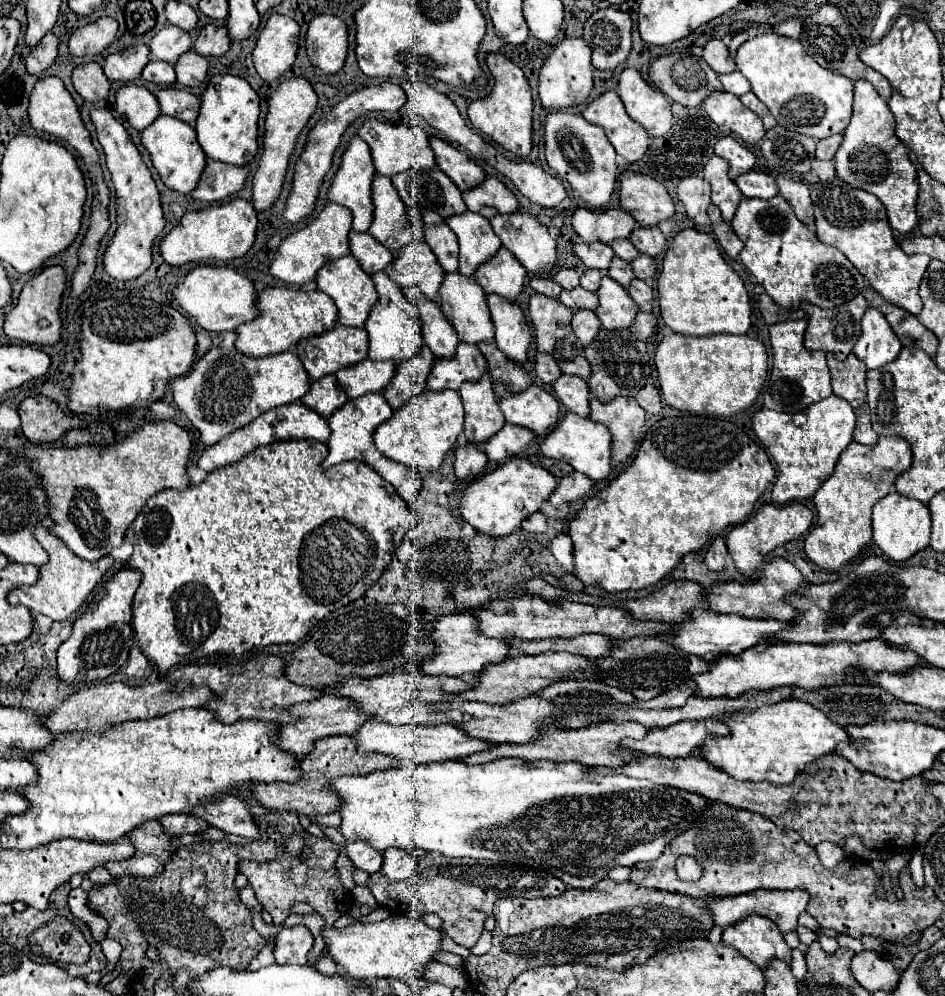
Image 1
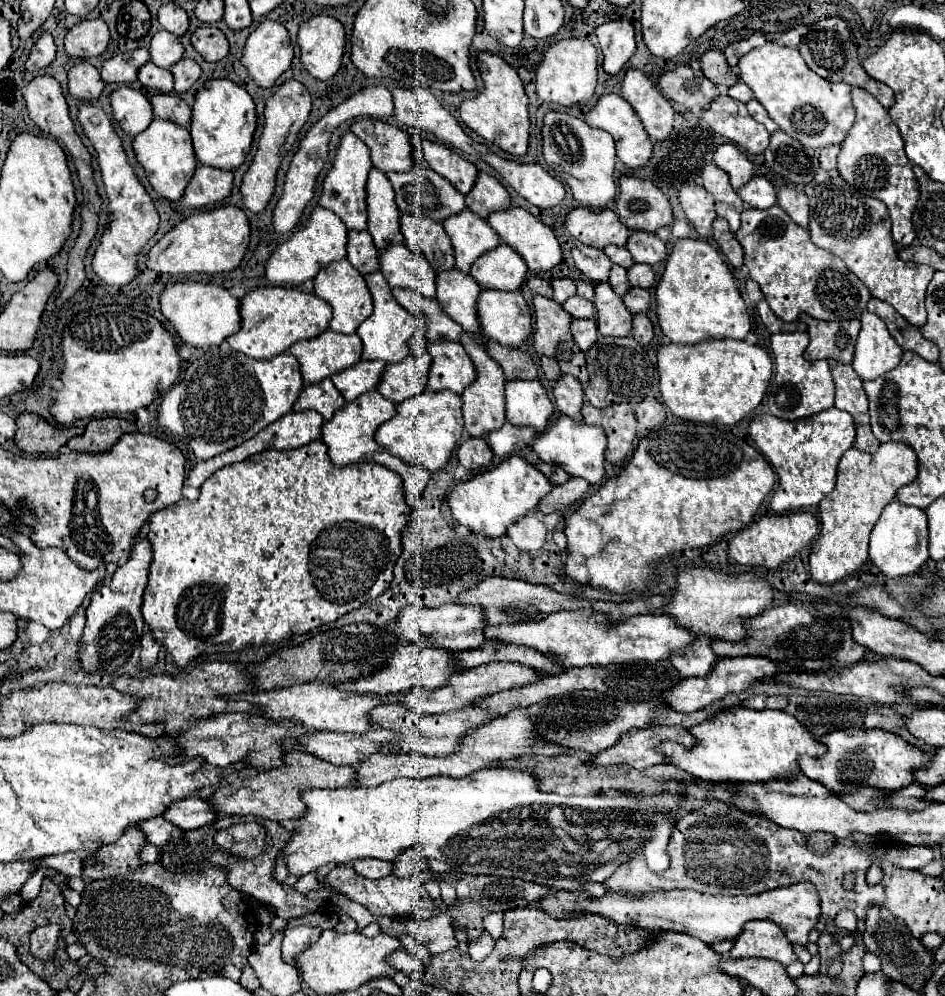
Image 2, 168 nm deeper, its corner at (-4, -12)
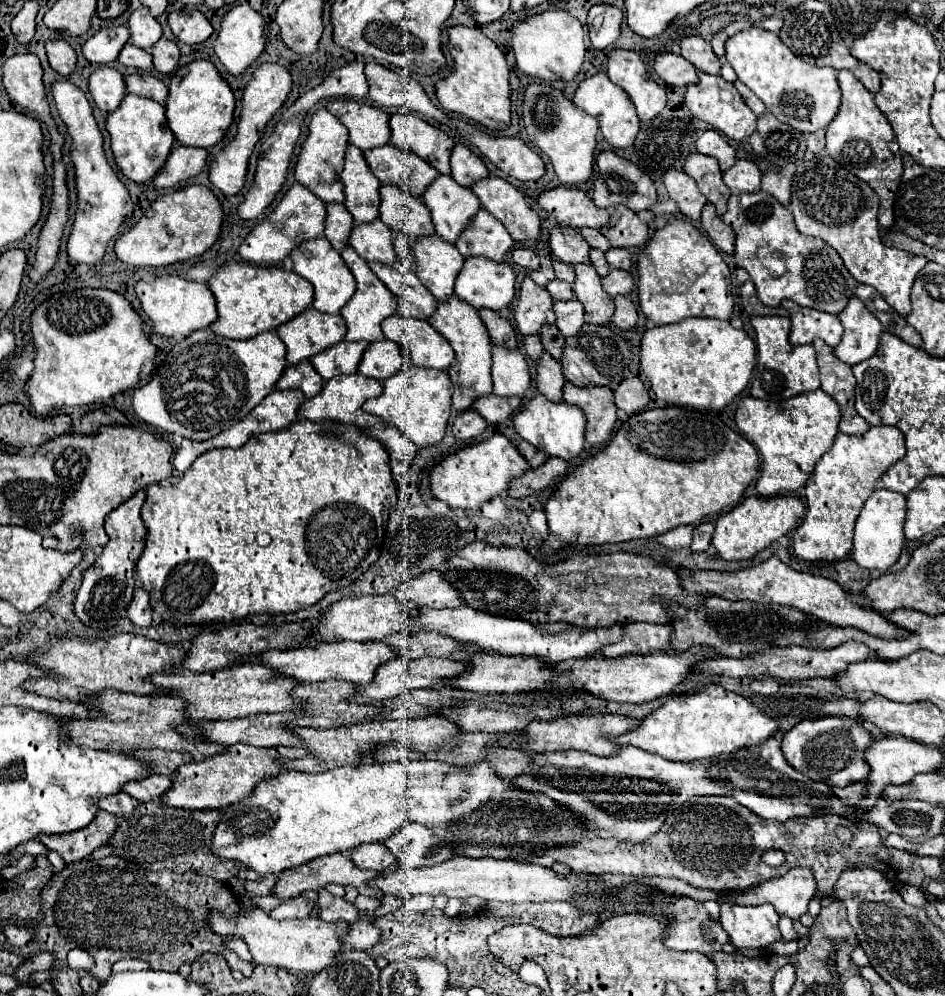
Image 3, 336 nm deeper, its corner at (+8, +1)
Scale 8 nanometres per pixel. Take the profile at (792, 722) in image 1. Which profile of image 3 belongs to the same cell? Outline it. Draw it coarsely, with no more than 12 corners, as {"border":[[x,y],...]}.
{"border":[[713,686],[613,738],[693,762],[775,738],[779,720]]}

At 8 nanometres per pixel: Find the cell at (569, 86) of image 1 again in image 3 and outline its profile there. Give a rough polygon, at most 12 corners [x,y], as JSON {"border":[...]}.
{"border":[[565,10],[513,26],[517,68],[541,82],[581,70],[583,28]]}

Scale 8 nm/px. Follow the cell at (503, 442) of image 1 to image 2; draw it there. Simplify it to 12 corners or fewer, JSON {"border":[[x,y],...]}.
{"border":[[513,427],[501,429],[487,435],[497,457],[509,457],[519,445],[531,445],[533,427]]}

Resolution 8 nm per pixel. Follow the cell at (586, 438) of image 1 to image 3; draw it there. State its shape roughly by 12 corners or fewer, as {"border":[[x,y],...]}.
{"border":[[535,394],[513,416],[523,440],[569,462],[587,418]]}

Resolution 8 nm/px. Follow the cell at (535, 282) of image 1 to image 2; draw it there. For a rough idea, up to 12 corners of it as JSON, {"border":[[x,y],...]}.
{"border":[[533,275],[527,281],[533,293],[553,297],[551,283]]}

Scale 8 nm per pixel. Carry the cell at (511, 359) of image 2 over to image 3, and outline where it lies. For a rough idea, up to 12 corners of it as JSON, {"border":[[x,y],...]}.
{"border":[[481,310],[493,346],[517,348],[515,332],[493,310]]}

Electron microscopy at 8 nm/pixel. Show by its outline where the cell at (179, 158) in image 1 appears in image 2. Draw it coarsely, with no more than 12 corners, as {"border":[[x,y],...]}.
{"border":[[155,117],[133,137],[155,193],[179,201],[197,167],[189,131]]}

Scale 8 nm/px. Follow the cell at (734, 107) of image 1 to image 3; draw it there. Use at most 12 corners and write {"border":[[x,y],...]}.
{"border":[[699,72],[685,104],[731,140],[755,132],[757,116],[737,88]]}

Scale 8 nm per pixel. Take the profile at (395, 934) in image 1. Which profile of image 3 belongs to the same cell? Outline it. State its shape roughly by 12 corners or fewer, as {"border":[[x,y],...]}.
{"border":[[261,908],[211,928],[257,964],[297,976],[337,962],[349,922],[273,920]]}

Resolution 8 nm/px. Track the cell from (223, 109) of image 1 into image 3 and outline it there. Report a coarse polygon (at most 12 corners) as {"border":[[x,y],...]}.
{"border":[[209,60],[181,66],[167,122],[183,146],[219,144],[235,94]]}

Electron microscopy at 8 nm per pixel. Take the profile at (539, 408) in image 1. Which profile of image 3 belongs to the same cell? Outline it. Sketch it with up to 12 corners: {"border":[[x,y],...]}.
{"border":[[493,346],[493,394],[523,398],[531,388],[519,350]]}

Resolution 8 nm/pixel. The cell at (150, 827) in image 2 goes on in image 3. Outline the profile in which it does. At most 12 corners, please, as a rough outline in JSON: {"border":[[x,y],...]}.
{"border":[[125,792],[105,796],[99,808],[127,818],[135,812],[137,800]]}

